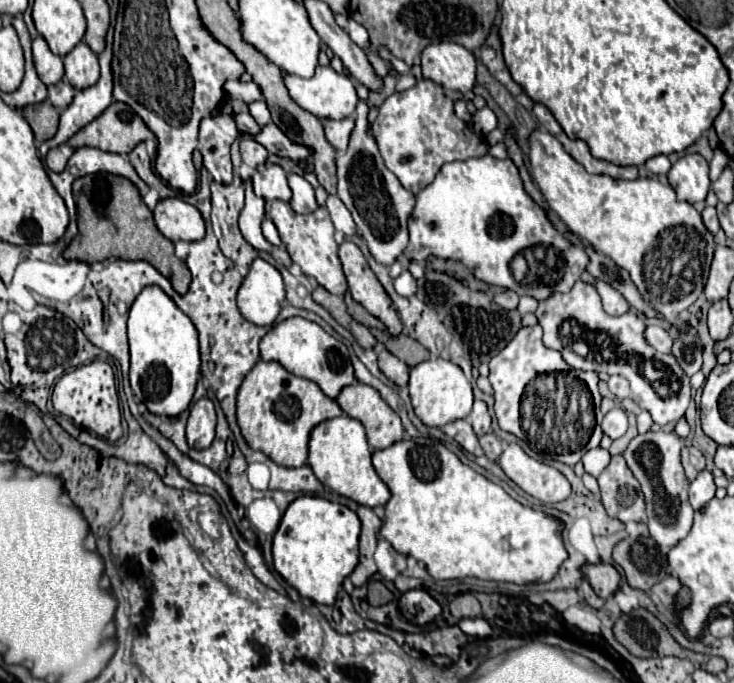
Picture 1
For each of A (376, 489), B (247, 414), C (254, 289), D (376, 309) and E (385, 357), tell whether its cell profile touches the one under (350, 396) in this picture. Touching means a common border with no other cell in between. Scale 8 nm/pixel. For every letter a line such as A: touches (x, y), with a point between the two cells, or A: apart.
A: touches (364, 429)
B: touches (339, 406)
C: apart
D: apart
E: apart

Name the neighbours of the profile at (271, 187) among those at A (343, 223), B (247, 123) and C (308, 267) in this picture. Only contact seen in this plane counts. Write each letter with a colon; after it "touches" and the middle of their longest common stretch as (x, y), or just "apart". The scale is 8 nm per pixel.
A: apart
B: apart
C: touches (278, 199)

